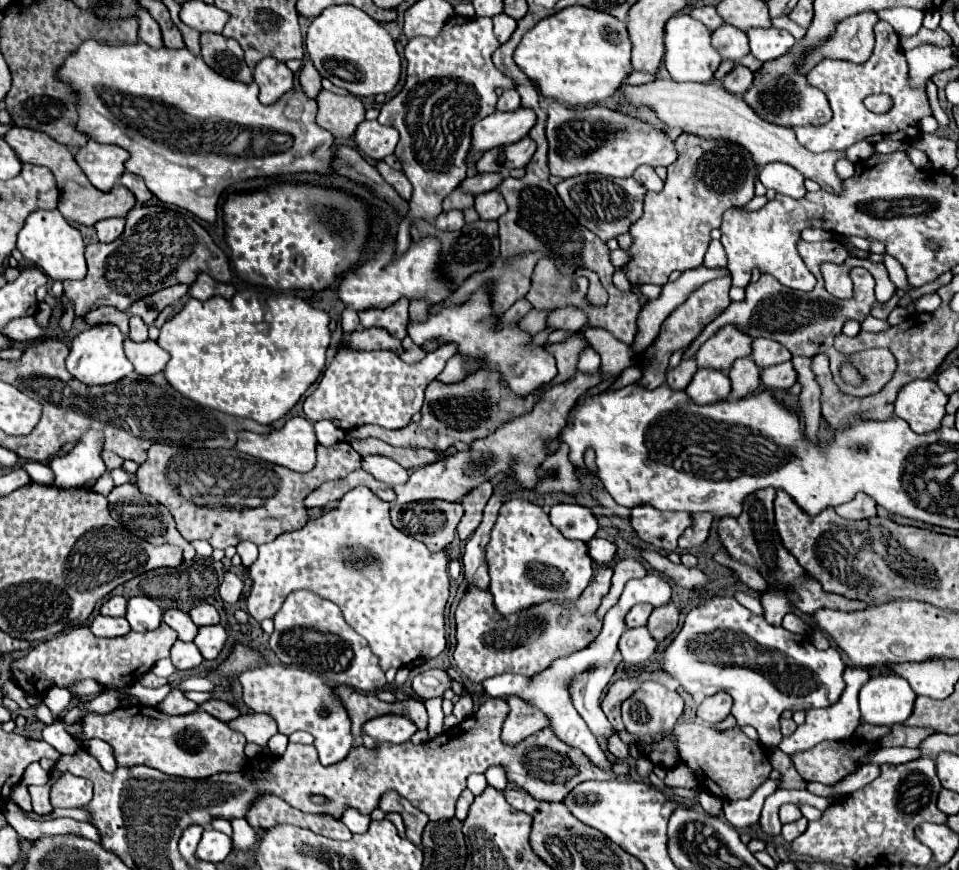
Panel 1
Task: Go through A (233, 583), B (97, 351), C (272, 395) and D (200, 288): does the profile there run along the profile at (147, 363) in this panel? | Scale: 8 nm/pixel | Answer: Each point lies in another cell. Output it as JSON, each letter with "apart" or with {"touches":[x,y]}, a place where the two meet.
{"A":"apart","B":{"touches":[126,356]},"C":{"touches":[166,351]},"D":"apart"}

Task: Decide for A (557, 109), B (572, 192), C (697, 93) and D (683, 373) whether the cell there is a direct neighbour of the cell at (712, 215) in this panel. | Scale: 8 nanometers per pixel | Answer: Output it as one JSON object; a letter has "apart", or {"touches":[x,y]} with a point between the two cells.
{"A":{"touches":[677,154]},"B":{"touches":[641,215]},"C":{"touches":[729,140]},"D":"apart"}

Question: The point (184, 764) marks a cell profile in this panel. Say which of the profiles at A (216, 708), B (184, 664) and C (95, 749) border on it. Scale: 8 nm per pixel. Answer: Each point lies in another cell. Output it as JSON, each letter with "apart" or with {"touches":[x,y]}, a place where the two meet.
{"A":{"touches":[212,716]},"B":"apart","C":{"touches":[107,744]}}

